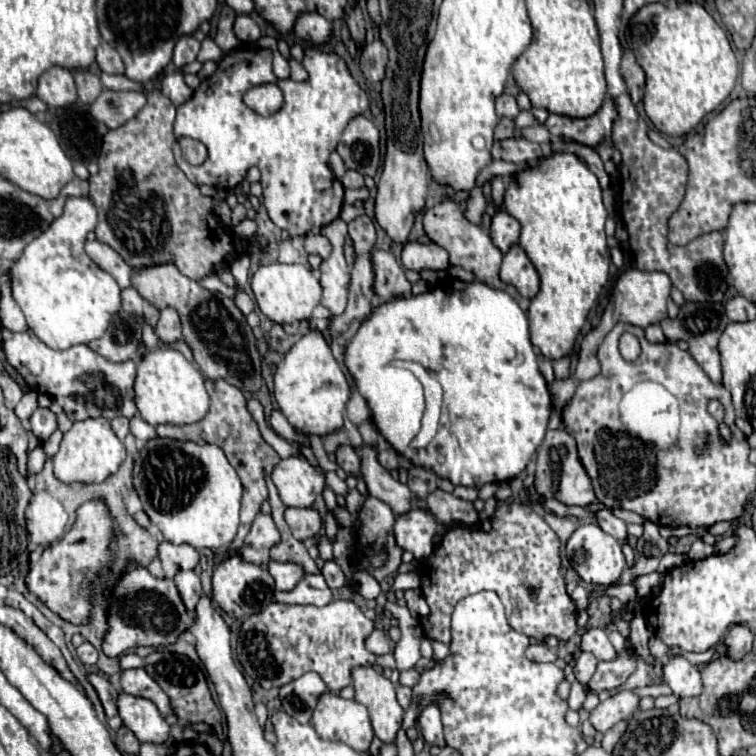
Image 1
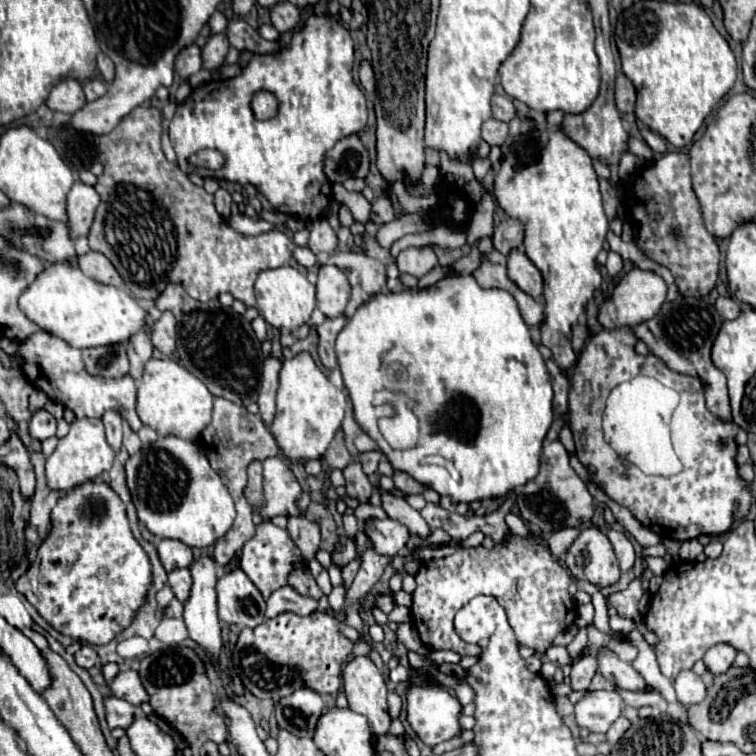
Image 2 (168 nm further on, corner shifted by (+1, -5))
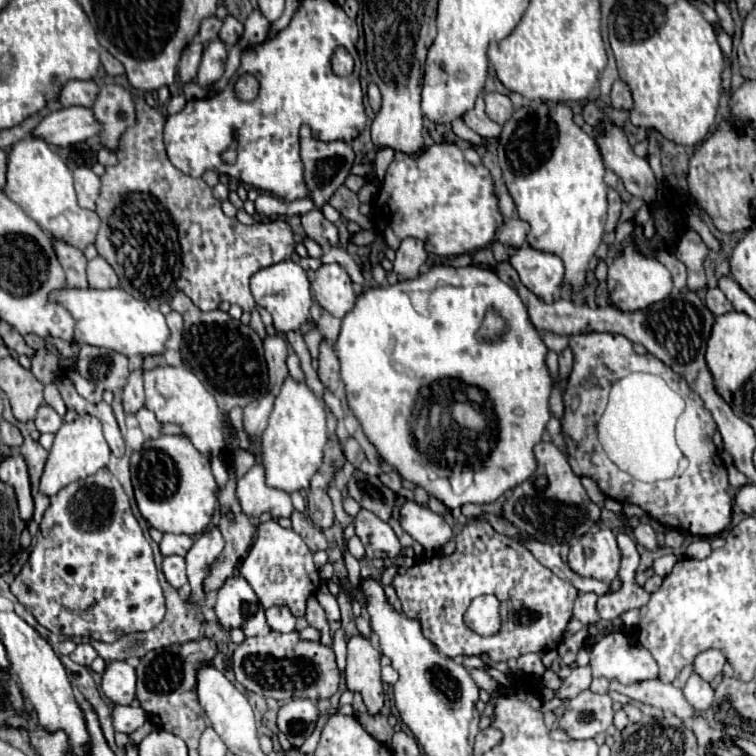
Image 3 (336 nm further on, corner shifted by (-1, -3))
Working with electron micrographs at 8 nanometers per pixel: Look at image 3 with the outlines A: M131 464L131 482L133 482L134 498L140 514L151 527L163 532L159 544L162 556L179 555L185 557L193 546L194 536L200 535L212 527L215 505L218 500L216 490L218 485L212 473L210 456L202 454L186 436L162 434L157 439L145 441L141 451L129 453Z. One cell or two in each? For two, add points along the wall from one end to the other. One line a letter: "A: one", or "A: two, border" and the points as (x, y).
A: two, border (163, 534), (165, 532), (173, 532), (193, 536)

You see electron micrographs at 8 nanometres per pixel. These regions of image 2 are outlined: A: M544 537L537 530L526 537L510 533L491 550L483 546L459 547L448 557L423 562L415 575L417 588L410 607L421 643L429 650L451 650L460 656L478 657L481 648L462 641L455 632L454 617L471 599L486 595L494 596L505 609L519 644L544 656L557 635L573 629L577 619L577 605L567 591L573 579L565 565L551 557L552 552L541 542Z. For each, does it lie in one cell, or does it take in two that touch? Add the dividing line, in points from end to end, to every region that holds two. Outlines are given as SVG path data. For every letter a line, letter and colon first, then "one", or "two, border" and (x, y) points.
A: one

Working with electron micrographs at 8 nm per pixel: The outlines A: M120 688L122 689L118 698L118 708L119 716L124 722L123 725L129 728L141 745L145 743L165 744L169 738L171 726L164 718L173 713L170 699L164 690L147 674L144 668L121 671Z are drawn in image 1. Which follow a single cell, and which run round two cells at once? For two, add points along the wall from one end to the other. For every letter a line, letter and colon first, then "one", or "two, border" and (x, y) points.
A: two, border (120, 691), (149, 699), (164, 717)

